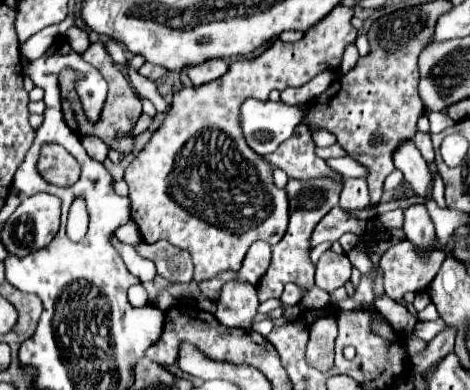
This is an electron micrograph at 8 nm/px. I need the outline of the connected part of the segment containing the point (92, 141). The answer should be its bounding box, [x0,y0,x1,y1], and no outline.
[81,136,109,162]

